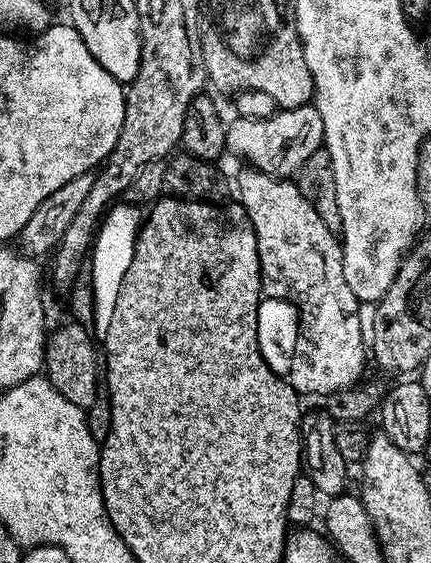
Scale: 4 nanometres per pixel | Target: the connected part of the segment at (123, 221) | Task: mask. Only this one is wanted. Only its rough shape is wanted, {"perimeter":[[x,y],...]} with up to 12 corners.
{"perimeter":[[115,203],[91,246],[93,335],[105,339],[142,212]]}

